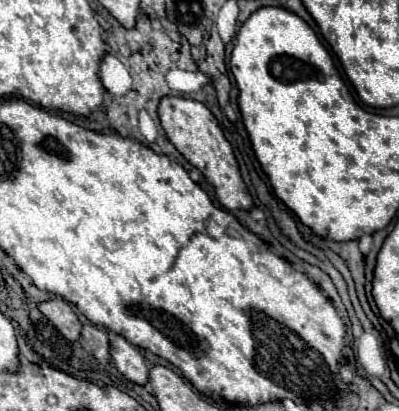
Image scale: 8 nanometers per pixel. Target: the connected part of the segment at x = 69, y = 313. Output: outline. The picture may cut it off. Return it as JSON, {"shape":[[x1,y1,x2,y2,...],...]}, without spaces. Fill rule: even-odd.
{"shape":[[48,300,48,302,42,302,38,304,40,312,60,330,60,334,70,340,70,342,76,342,80,340,80,332,82,332,82,322,80,318,76,316,76,312,72,310,72,306,64,300]]}

